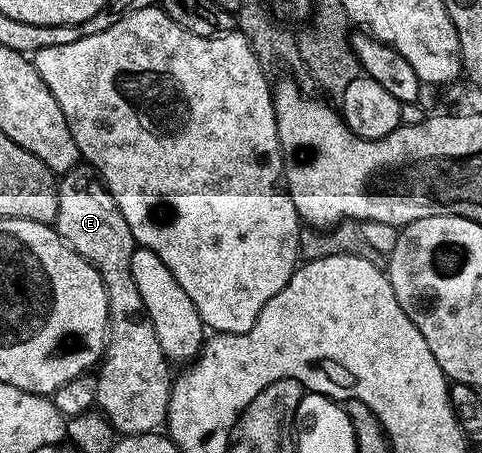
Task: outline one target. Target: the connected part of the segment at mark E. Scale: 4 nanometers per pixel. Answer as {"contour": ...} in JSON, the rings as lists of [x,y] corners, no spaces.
{"contour":[[[76,166],[71,171],[62,173],[58,187],[59,201],[53,227],[82,260],[95,267],[107,295],[107,340],[103,349],[103,359],[97,365],[95,404],[114,425],[116,433],[137,436],[141,432],[162,429],[168,398],[171,396],[173,372],[167,369],[168,358],[161,350],[161,342],[157,342],[151,319],[143,310],[141,294],[137,294],[137,282],[133,282],[131,259],[137,245],[129,230],[129,222],[125,222],[121,210],[117,210],[117,202],[113,202],[113,194],[107,192],[102,179],[86,167]]]}

